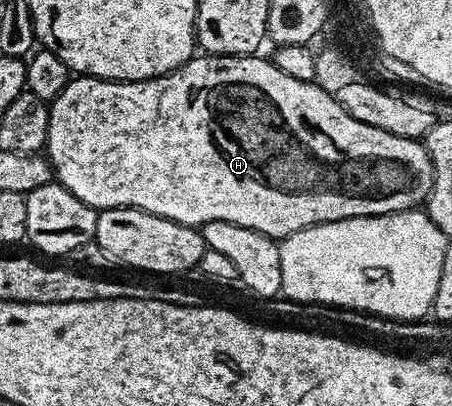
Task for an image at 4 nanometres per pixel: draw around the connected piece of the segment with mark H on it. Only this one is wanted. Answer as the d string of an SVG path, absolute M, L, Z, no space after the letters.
M208 54L188 57L185 65L160 78L147 78L143 82L111 82L107 78L90 76L72 77L71 83L49 106L49 132L45 157L51 164L54 177L59 178L62 189L73 192L77 200L89 204L97 212L102 210L131 207L156 214L181 225L201 228L206 222L232 222L245 228L253 228L265 236L282 240L298 230L320 226L326 222L340 222L346 218L372 218L382 214L396 214L402 210L414 210L426 203L431 194L435 169L426 145L422 141L393 136L393 132L381 132L373 124L361 124L353 120L345 108L336 100L329 89L322 90L318 81L306 82L285 76L274 61L267 62L260 56L237 54Z

